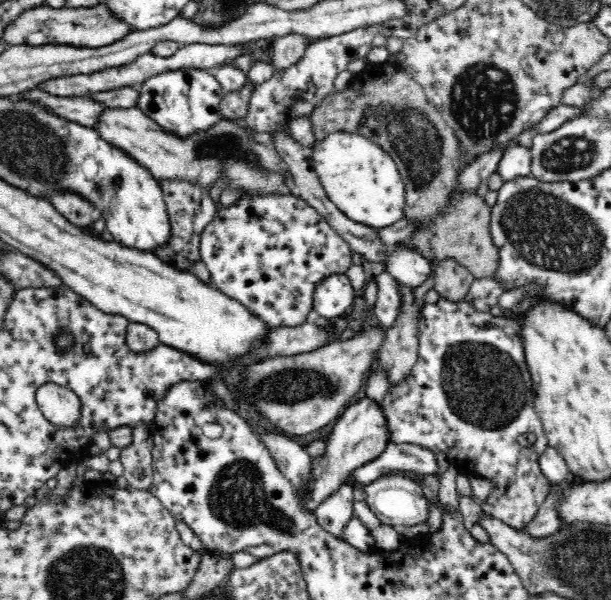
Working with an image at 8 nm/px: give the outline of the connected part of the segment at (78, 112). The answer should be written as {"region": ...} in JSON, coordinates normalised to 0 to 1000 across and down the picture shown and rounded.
{"region":[[[64,147],[46,150],[43,160],[75,175],[92,190],[101,192],[108,198],[128,202],[128,205],[144,212],[160,210],[167,190],[178,180],[173,172],[147,162],[98,163],[69,153]]]}

